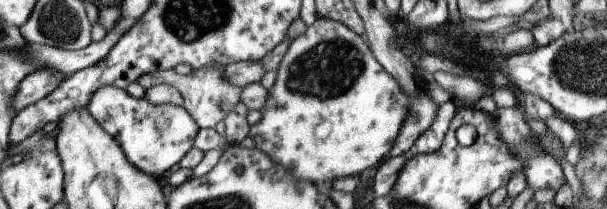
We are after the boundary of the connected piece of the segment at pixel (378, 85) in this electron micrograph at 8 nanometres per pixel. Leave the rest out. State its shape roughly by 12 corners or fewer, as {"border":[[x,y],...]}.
{"border":[[316,18],[250,125],[313,184],[388,157],[408,97],[364,37]]}

